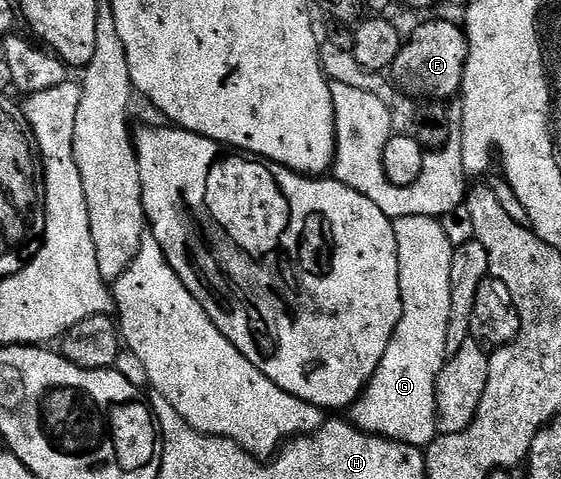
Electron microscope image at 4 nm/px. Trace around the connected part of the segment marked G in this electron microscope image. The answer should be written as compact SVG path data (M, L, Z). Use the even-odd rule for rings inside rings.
M409 216L394 221L394 233L396 234L396 246L398 247L398 261L400 262L400 294L402 295L402 317L392 334L392 342L388 342L388 350L384 350L384 358L380 358L380 366L372 374L372 378L363 388L358 399L354 401L349 409L349 419L362 432L367 432L373 436L383 436L386 440L395 440L401 444L407 444L413 448L425 449L426 445L433 442L435 436L439 435L437 428L437 404L436 404L436 384L437 376L442 367L445 366L447 358L445 356L445 338L448 335L448 324L450 314L450 295L452 294L452 258L455 248L450 244L447 235L442 229L441 219L433 216Z

